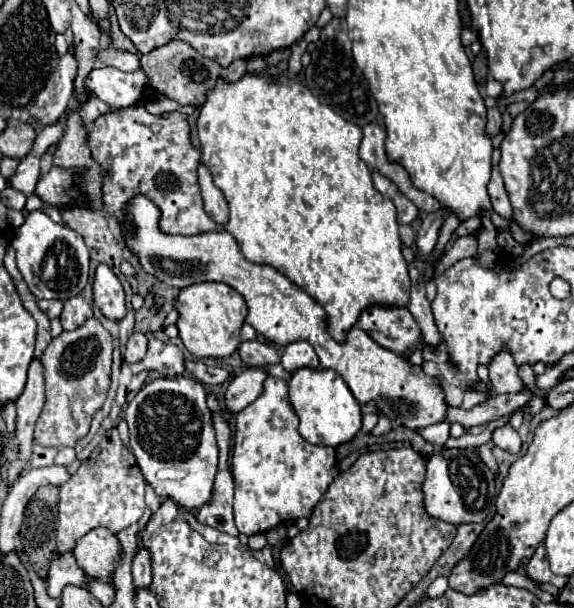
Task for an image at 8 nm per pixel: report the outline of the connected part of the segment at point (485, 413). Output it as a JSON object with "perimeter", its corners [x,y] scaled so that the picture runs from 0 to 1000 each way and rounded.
{"perimeter":[[[916,641],[916,645],[906,645],[906,648],[868,648],[868,651],[854,655],[850,661],[833,664],[833,668],[819,671],[819,674],[780,668],[777,691],[784,697],[798,694],[815,707],[822,701],[840,701],[840,697],[861,694],[861,691],[868,691],[875,684],[885,684],[899,671],[909,671],[923,655],[927,655],[927,648]]]}

